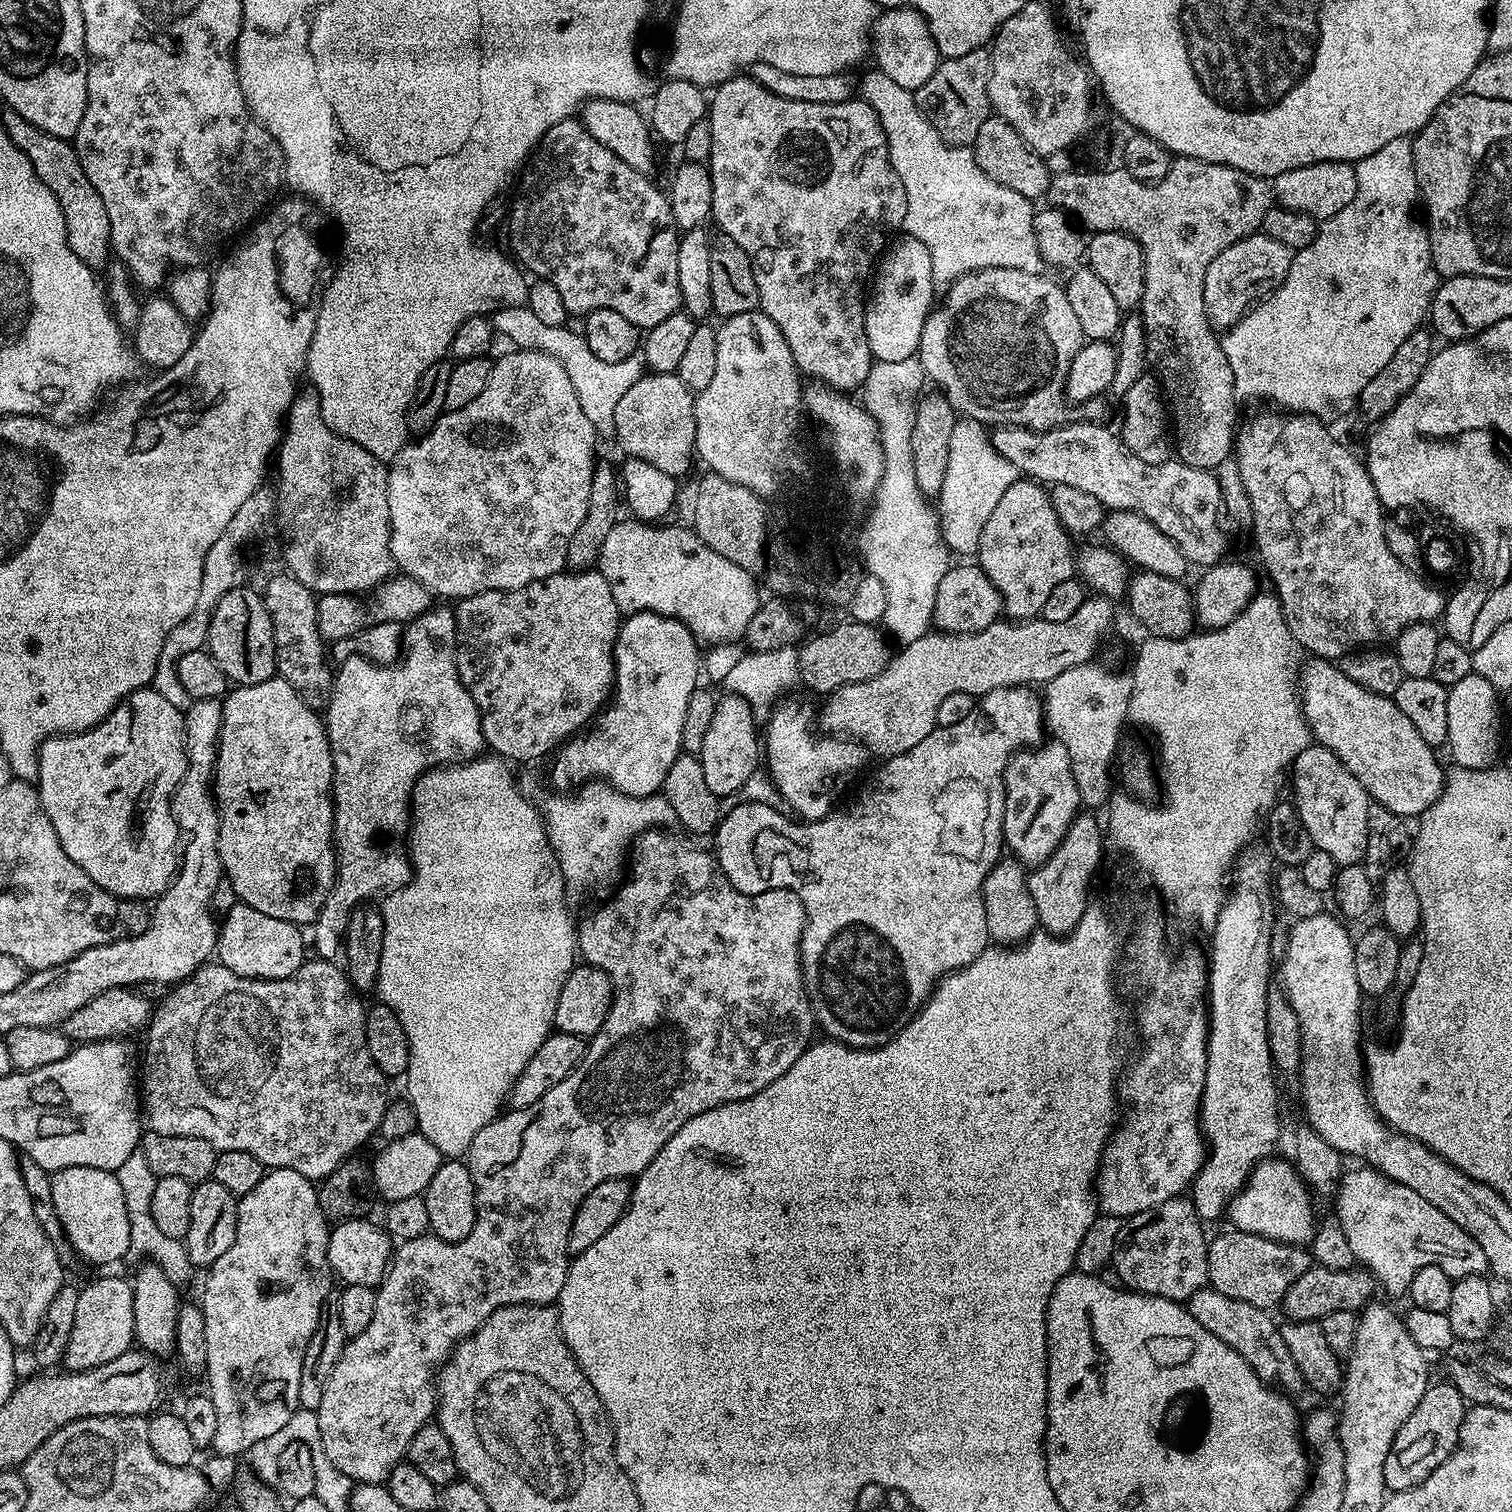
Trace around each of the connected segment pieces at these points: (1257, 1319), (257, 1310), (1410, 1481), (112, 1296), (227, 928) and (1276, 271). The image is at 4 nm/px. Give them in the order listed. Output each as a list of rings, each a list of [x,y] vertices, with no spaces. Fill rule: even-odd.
[[[1211,1286],[1192,1293],[1186,1301],[1186,1307],[1193,1318],[1202,1322],[1202,1326],[1206,1326],[1210,1334],[1214,1334],[1214,1338],[1222,1338],[1222,1342],[1226,1342],[1230,1350],[1238,1350],[1238,1354],[1242,1354],[1242,1358],[1246,1358],[1248,1365],[1255,1370],[1259,1380],[1288,1394],[1305,1387],[1294,1358],[1290,1358],[1290,1350],[1286,1350],[1286,1342],[1282,1342],[1277,1321],[1272,1321],[1265,1309],[1250,1306],[1250,1302],[1238,1302],[1238,1298],[1226,1298],[1226,1294]]]
[[[273,1168],[265,1171],[262,1182],[250,1190],[250,1194],[239,1197],[236,1213],[238,1222],[236,1223],[236,1233],[234,1234],[234,1246],[218,1258],[206,1272],[208,1277],[204,1280],[204,1300],[202,1307],[204,1317],[206,1318],[206,1358],[208,1359],[208,1371],[206,1381],[208,1380],[207,1395],[211,1396],[214,1402],[214,1411],[218,1413],[218,1430],[214,1434],[214,1442],[211,1446],[213,1453],[217,1452],[220,1456],[240,1456],[248,1454],[251,1447],[259,1439],[267,1438],[281,1430],[286,1422],[290,1421],[292,1415],[300,1408],[300,1399],[298,1398],[298,1382],[302,1378],[302,1358],[306,1354],[306,1346],[314,1334],[314,1330],[320,1321],[320,1310],[324,1307],[324,1301],[329,1299],[328,1292],[334,1285],[332,1267],[328,1264],[328,1234],[329,1225],[324,1219],[318,1194],[317,1185],[311,1180],[307,1180],[298,1170],[289,1168]]]
[[[1447,1382],[1429,1383],[1426,1394],[1422,1394],[1422,1402],[1418,1402],[1414,1414],[1406,1418],[1402,1430],[1398,1430],[1390,1446],[1390,1454],[1386,1454],[1384,1481],[1389,1493],[1418,1486],[1426,1478],[1430,1478],[1430,1474],[1434,1474],[1434,1470],[1438,1470],[1442,1462],[1446,1462],[1446,1458],[1456,1448],[1465,1411],[1466,1401],[1454,1385]]]
[[[104,1276],[78,1291],[78,1307],[74,1309],[74,1326],[64,1347],[63,1367],[70,1372],[85,1372],[126,1354],[132,1347],[134,1334],[134,1298],[132,1285],[120,1276]]]
[[[249,904],[233,905],[218,924],[214,956],[219,964],[242,978],[255,980],[281,980],[294,975],[306,959],[304,936],[300,933],[303,931],[282,918],[270,918],[270,914],[262,914],[262,910],[254,910]]]
[[[1263,230],[1234,242],[1234,246],[1226,246],[1226,250],[1210,262],[1210,270],[1206,270],[1204,309],[1213,329],[1234,327],[1253,305],[1277,288],[1290,270],[1293,255],[1294,250],[1290,246],[1282,246],[1282,242],[1270,238]]]

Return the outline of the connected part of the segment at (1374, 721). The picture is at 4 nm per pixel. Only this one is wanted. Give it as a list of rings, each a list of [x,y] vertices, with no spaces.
[[[1312,658],[1301,667],[1298,673],[1298,691],[1300,708],[1304,711],[1304,721],[1312,731],[1312,739],[1321,748],[1329,748],[1340,761],[1348,767],[1350,774],[1358,778],[1358,782],[1367,790],[1375,803],[1386,806],[1394,814],[1405,818],[1419,818],[1425,810],[1434,806],[1444,790],[1445,769],[1440,769],[1436,761],[1437,749],[1431,748],[1414,730],[1410,718],[1398,710],[1391,696],[1371,692],[1354,682],[1333,661]]]

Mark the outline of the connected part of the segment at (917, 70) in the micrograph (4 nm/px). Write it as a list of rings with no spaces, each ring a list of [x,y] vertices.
[[[890,8],[877,15],[870,37],[870,52],[876,55],[875,67],[894,78],[898,86],[920,88],[930,74],[934,74],[942,59],[938,46],[930,34],[930,26],[924,21],[924,15],[912,8]]]

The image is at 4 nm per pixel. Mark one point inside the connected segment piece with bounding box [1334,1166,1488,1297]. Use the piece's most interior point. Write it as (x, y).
(1394, 1232)

